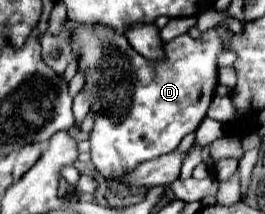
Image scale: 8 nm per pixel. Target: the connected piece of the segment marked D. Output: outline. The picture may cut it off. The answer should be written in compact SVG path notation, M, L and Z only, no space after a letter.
M219 22L215 28L203 32L201 38L191 38L189 34L181 34L171 42L165 42L165 60L149 62L141 54L137 54L127 42L123 32L105 28L105 26L79 26L75 30L73 46L77 46L79 60L87 66L87 98L91 104L91 112L95 114L95 126L91 132L91 162L97 172L105 180L121 180L125 174L133 172L141 162L159 158L163 154L173 152L185 134L197 130L201 120L207 114L211 98L217 86L217 58L225 50L225 38L219 30L227 26Z

